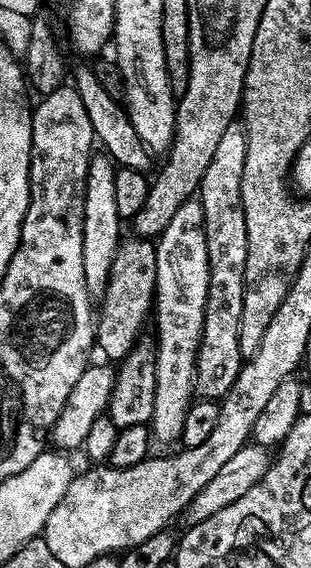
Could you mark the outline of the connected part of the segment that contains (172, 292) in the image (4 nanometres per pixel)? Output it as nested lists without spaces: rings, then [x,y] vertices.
[[[189,199],[174,211],[170,223],[160,232],[156,247],[156,295],[154,298],[154,321],[156,317],[156,382],[154,383],[154,411],[150,422],[150,433],[162,444],[180,441],[188,406],[194,400],[194,374],[196,353],[200,350],[200,336],[204,330],[206,295],[210,287],[210,267],[206,255],[206,231],[204,212],[199,200]]]

